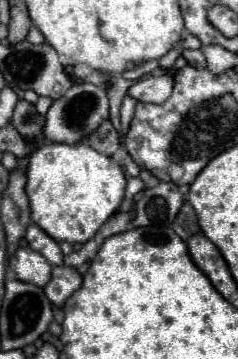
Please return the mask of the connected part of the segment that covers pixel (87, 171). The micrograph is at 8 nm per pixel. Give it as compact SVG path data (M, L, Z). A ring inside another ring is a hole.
M47 143L33 151L27 161L27 197L31 221L49 237L69 243L89 241L97 229L119 209L125 195L125 173L111 157L101 155L87 143Z

